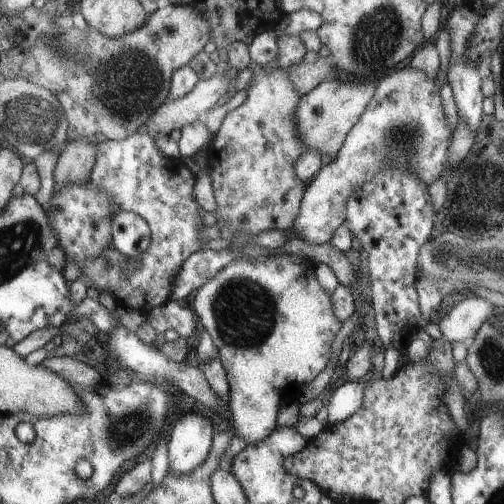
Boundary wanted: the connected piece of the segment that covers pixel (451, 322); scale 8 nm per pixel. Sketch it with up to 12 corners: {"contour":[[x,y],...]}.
{"contour":[[459,297],[438,324],[443,340],[467,344],[494,306]]}

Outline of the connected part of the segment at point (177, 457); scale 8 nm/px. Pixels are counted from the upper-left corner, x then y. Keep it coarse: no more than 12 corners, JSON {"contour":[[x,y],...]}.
{"contour":[[186,412],[169,427],[169,471],[206,460],[214,436],[207,418]]}

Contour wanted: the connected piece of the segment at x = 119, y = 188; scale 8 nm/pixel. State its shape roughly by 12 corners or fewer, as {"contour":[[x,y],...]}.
{"contour":[[139,131],[97,144],[92,174],[150,241],[81,273],[147,316],[199,242],[188,162]]}

